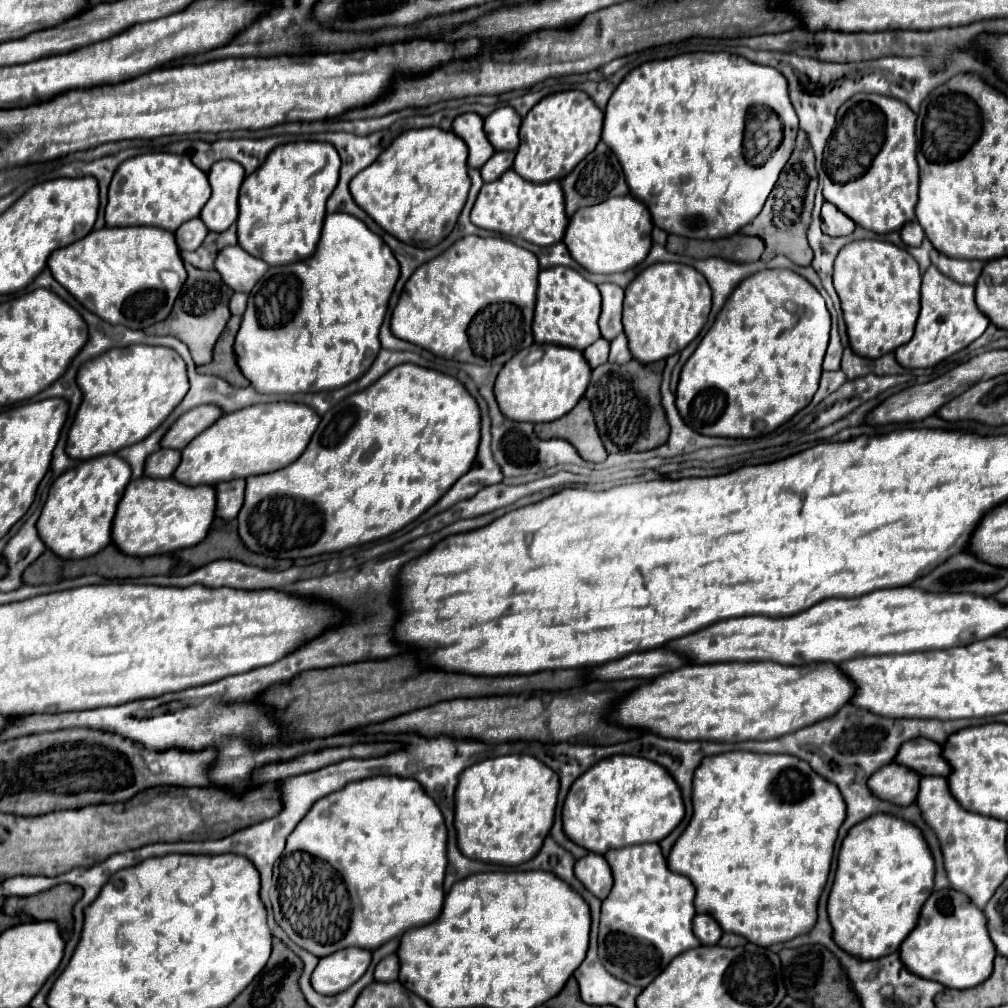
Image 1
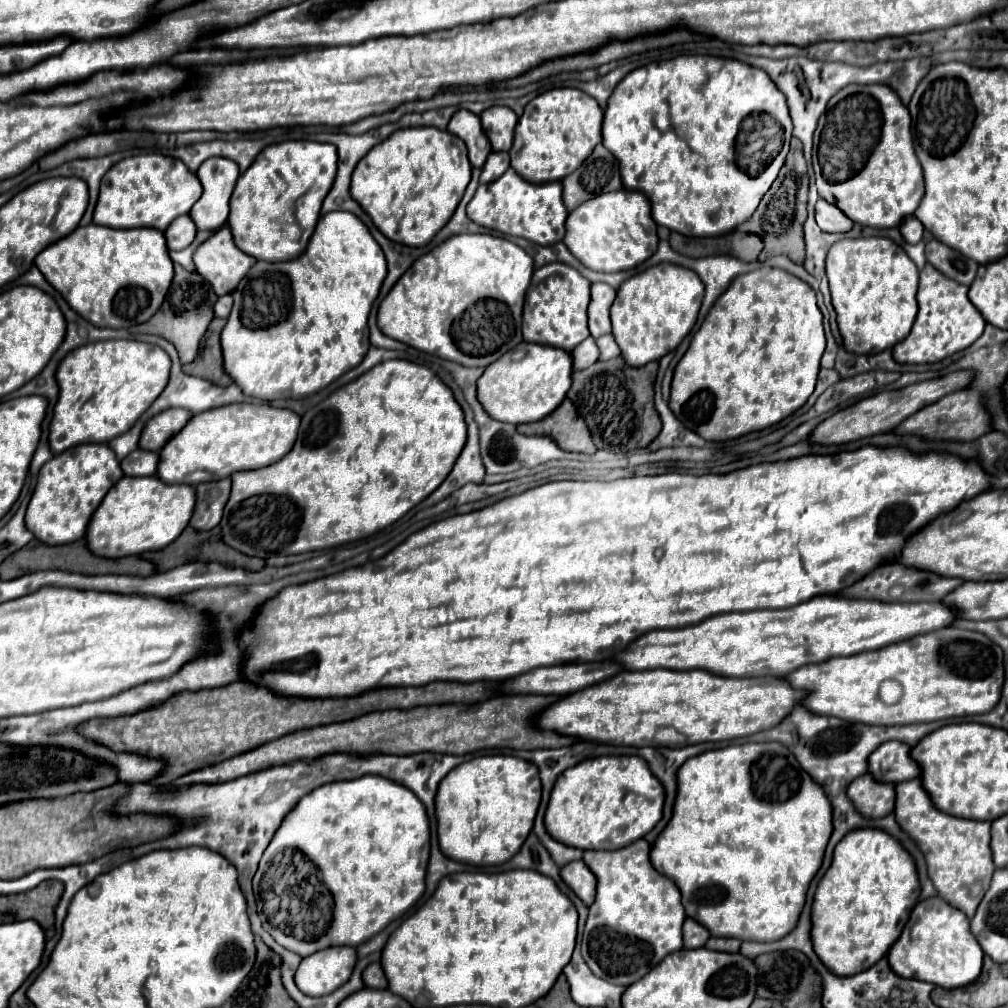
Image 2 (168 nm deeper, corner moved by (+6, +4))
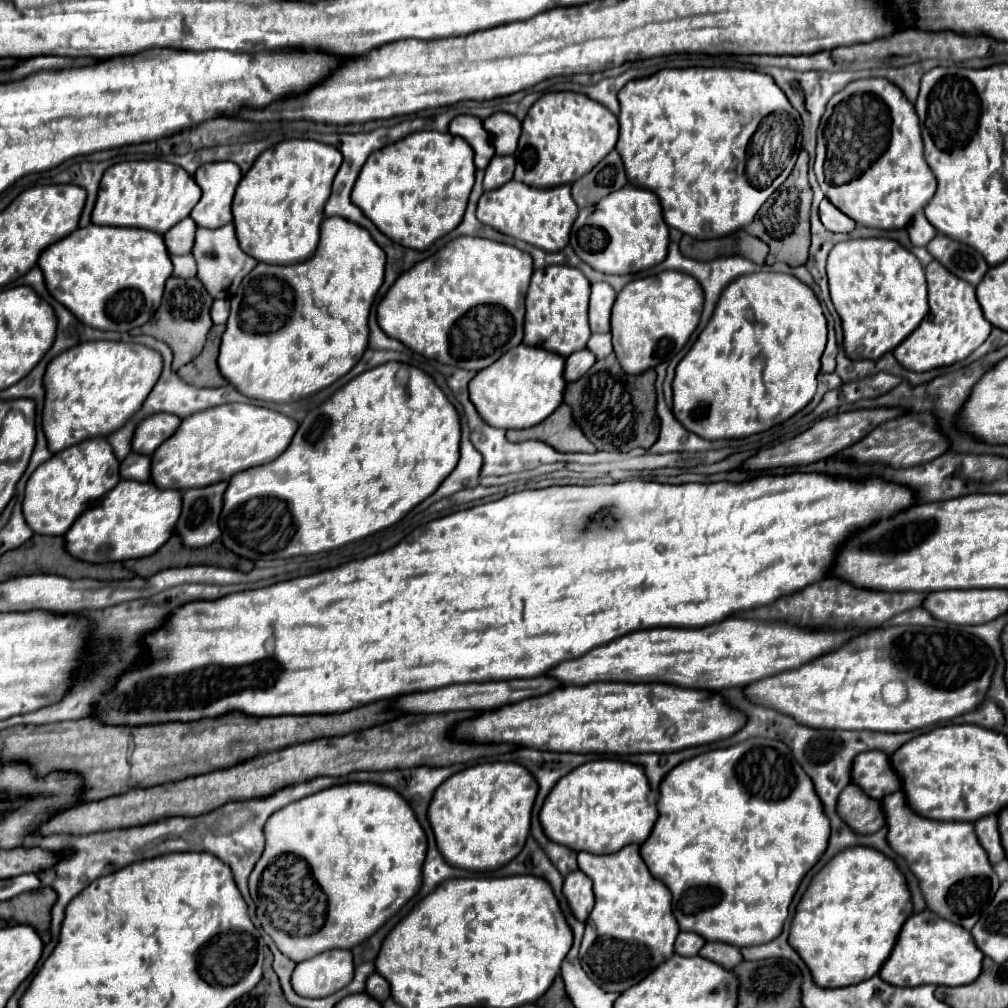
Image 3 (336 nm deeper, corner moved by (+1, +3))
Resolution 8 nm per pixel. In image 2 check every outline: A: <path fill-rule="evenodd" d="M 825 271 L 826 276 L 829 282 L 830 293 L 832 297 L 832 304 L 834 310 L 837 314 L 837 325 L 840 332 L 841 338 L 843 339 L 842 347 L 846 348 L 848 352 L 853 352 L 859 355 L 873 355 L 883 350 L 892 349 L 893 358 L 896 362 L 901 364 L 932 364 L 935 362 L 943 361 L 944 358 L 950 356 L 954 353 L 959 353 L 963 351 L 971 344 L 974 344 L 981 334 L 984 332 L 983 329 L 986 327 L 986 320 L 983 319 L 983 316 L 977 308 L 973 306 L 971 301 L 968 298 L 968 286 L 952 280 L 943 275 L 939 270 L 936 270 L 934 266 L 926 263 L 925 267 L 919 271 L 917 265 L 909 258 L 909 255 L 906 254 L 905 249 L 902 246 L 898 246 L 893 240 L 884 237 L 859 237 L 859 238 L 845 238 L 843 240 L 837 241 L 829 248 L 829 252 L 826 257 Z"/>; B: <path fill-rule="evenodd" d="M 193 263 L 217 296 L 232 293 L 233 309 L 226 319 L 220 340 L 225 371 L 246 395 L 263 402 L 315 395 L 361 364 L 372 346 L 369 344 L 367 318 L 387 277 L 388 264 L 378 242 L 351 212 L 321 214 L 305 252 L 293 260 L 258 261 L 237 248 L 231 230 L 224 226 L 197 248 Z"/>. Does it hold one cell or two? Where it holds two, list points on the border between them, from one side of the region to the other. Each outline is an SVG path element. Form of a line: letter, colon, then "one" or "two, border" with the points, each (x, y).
A: two, border (920, 271), (915, 295), (917, 300), (915, 319), (908, 333), (891, 348)
B: two, border (257, 260), (243, 277), (231, 292)

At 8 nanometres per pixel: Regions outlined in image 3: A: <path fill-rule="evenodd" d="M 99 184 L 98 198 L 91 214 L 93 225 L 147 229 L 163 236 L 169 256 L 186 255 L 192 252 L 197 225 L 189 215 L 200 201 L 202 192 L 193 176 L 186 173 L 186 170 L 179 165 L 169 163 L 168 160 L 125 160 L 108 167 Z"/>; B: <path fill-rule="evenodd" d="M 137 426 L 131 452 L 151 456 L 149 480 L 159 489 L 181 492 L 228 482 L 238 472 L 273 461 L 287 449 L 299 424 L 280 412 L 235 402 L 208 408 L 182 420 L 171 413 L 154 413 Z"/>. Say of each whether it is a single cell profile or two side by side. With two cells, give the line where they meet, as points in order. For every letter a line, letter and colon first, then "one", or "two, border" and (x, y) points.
A: two, border (188, 216), (173, 224), (162, 235)
B: two, border (181, 420), (173, 433), (151, 455)

